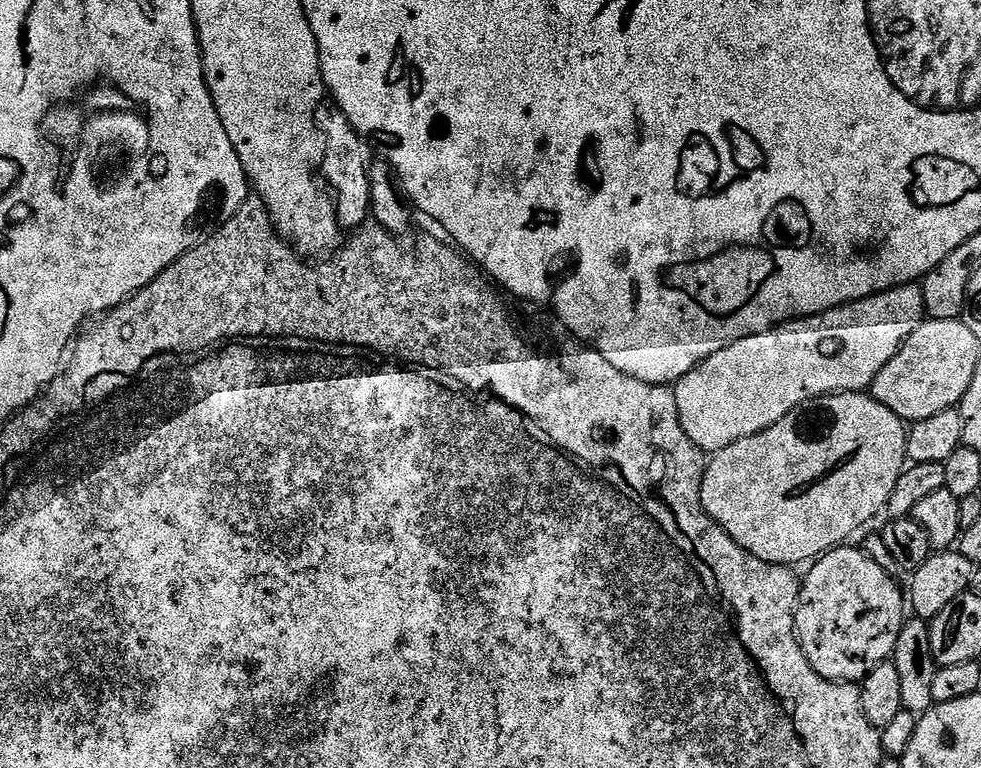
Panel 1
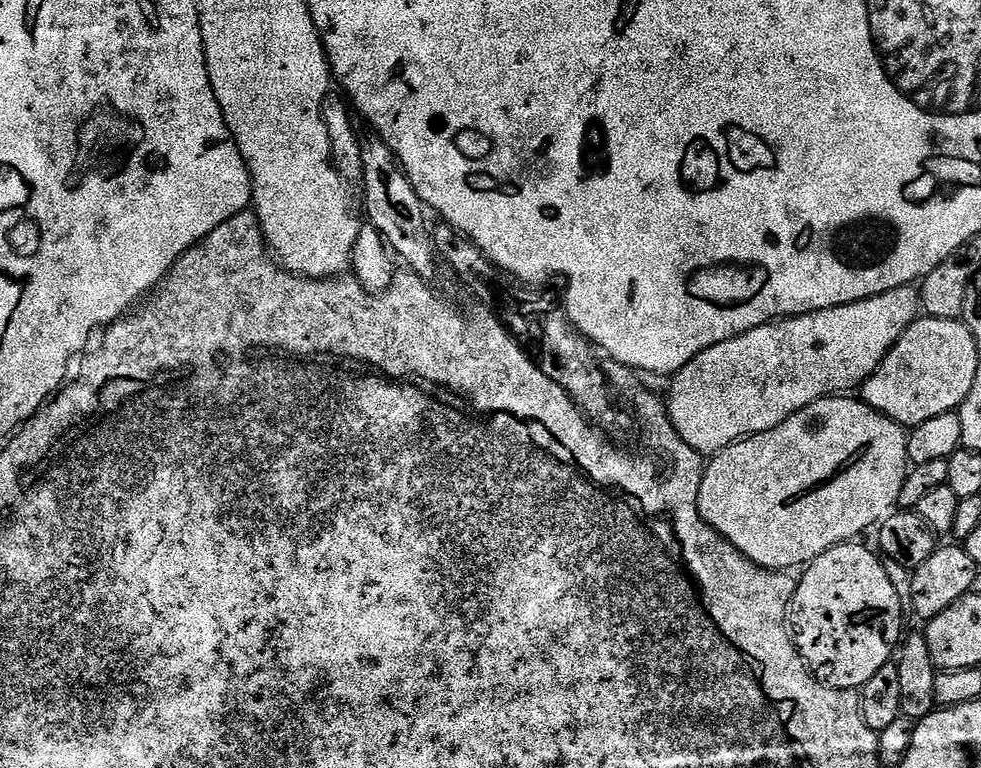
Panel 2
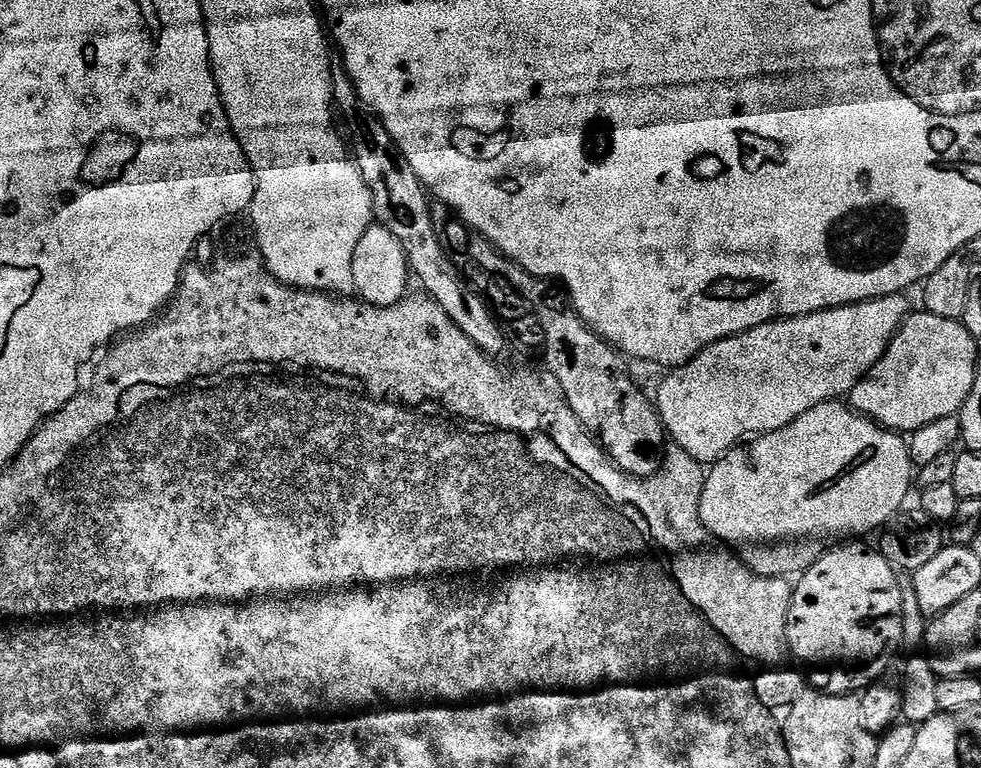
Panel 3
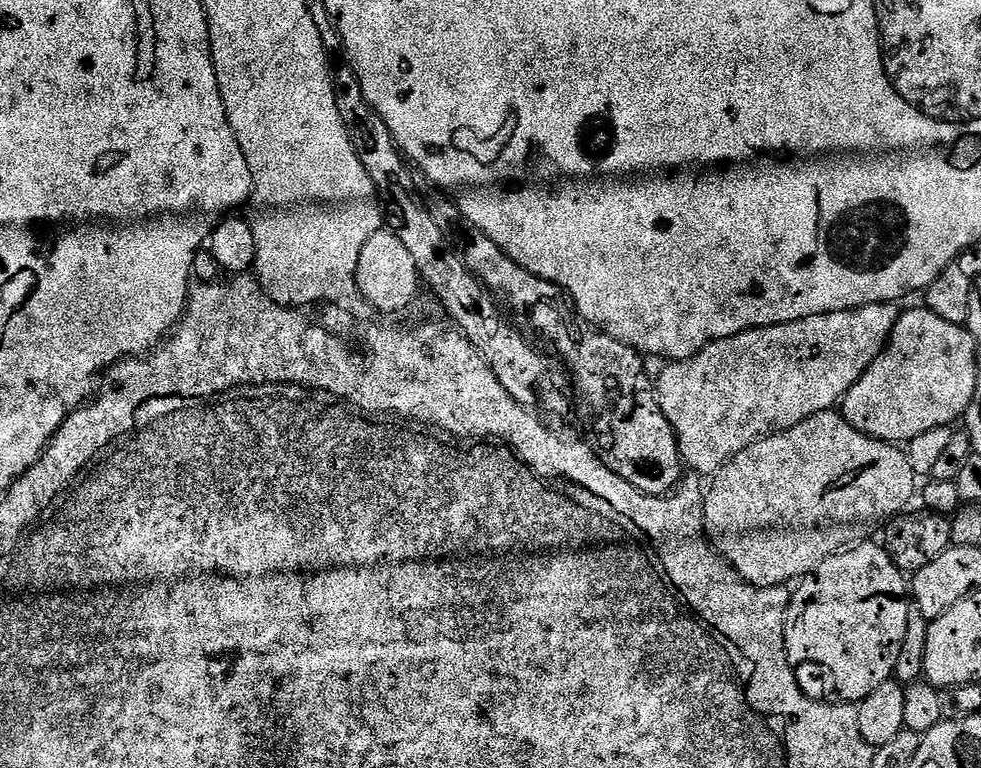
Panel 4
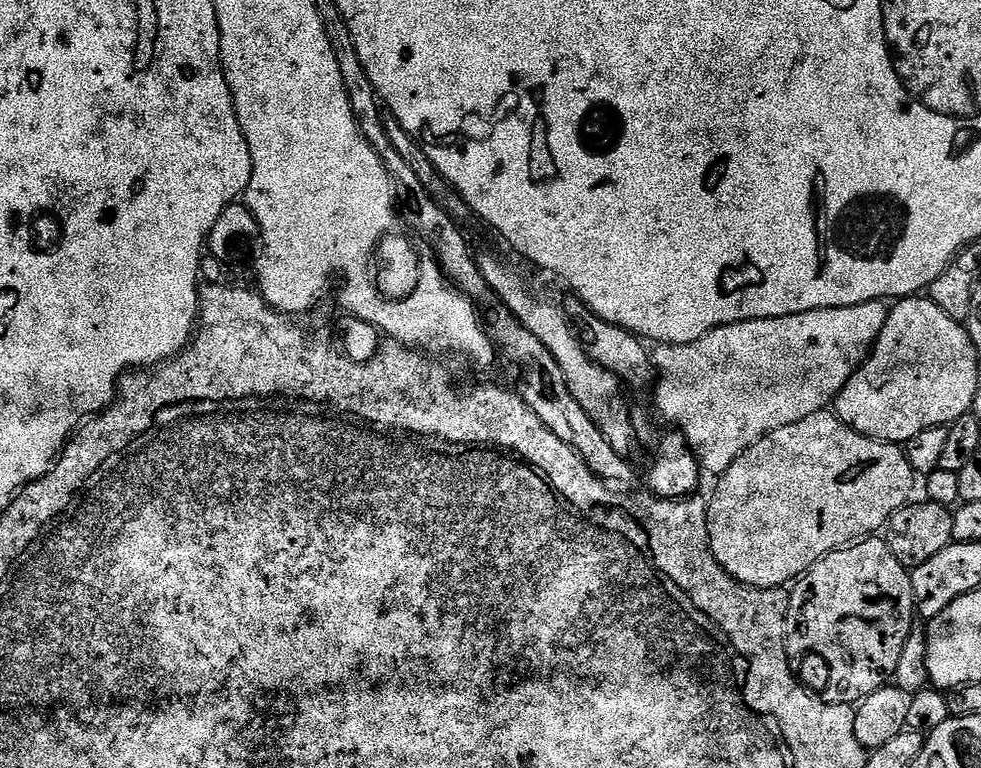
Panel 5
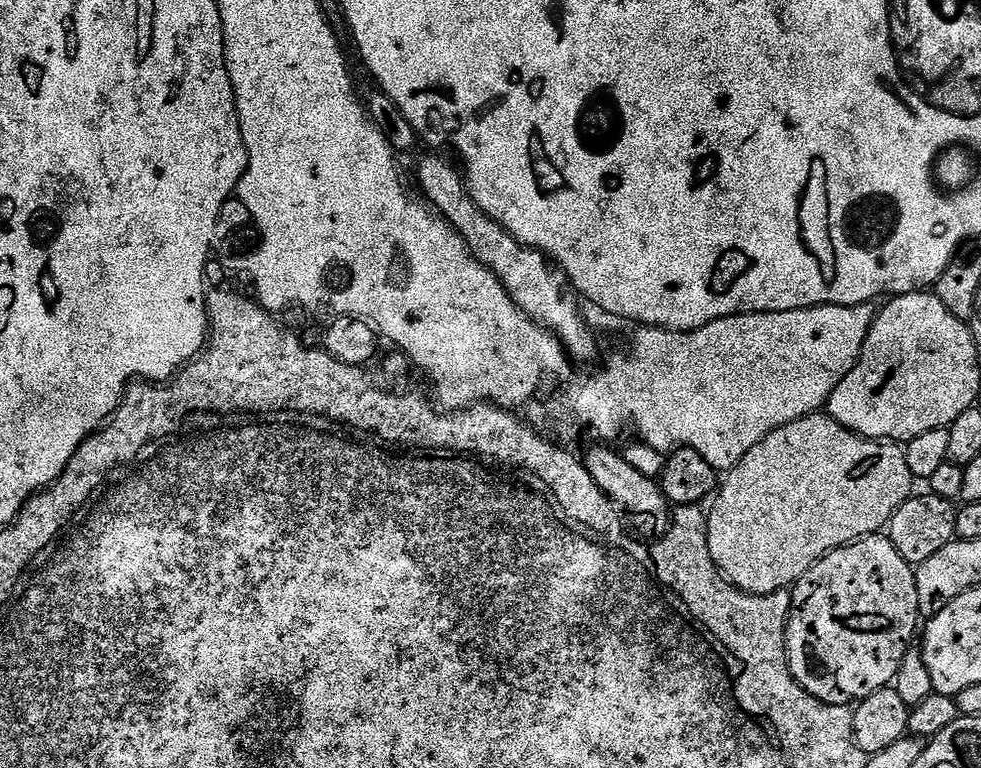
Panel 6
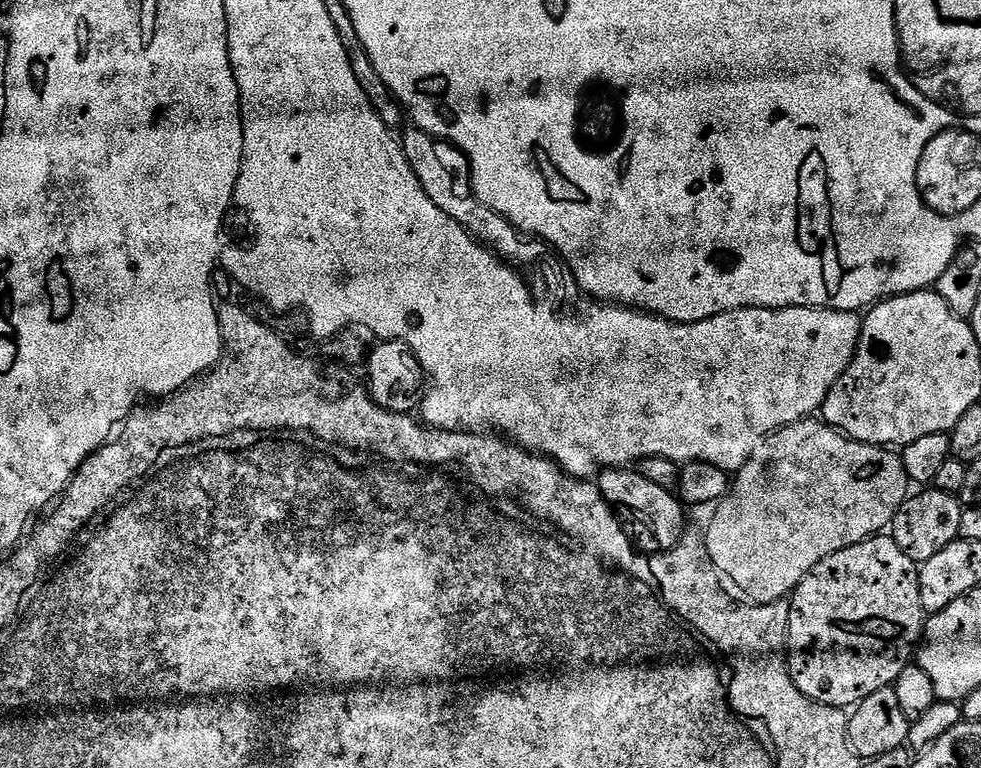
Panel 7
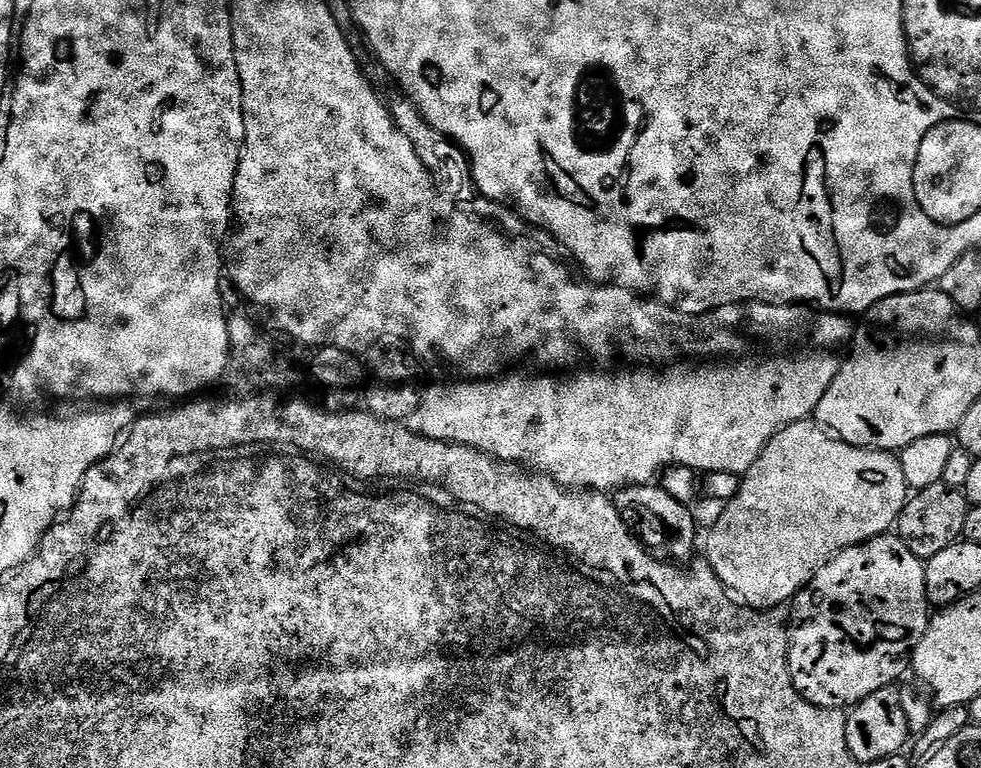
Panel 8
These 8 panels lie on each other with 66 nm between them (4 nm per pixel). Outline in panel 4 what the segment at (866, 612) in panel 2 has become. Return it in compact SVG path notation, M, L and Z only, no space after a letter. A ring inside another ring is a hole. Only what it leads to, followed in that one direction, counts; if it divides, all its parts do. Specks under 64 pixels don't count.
M879 543L851 548L825 555L819 566L795 585L796 592L794 588L788 602L788 613L784 615L784 649L788 651L788 661L794 666L821 664L828 668L836 687L837 701L863 702L893 679L906 637L910 584L905 573Z

